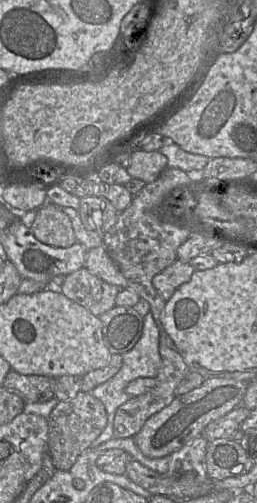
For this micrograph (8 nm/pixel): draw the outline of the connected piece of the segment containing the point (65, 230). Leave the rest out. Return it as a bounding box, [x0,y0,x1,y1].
[31,202,77,248]

